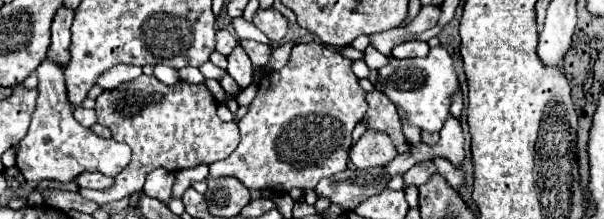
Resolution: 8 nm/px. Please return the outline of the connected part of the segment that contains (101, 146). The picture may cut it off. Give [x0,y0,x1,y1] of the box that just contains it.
[17,57,131,183]

